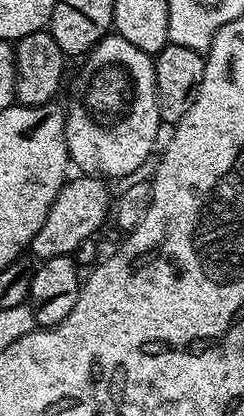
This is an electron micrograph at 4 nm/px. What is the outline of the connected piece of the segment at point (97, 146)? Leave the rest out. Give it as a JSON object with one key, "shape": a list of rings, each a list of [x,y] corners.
{"shape":[[[117,33],[105,35],[85,56],[86,64],[70,91],[70,104],[65,104],[66,144],[71,164],[82,173],[89,173],[107,180],[125,180],[132,169],[155,154],[154,142],[158,139],[158,94],[154,80],[154,61],[145,55],[136,45],[124,41]]]}

